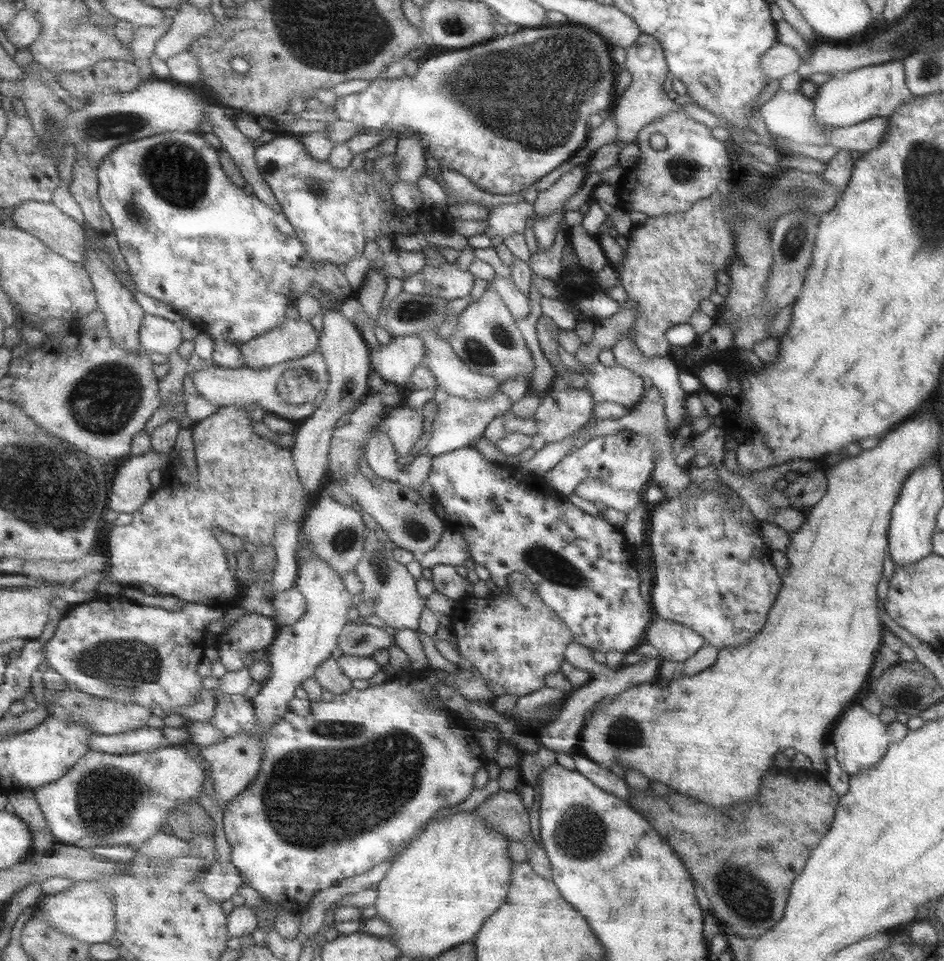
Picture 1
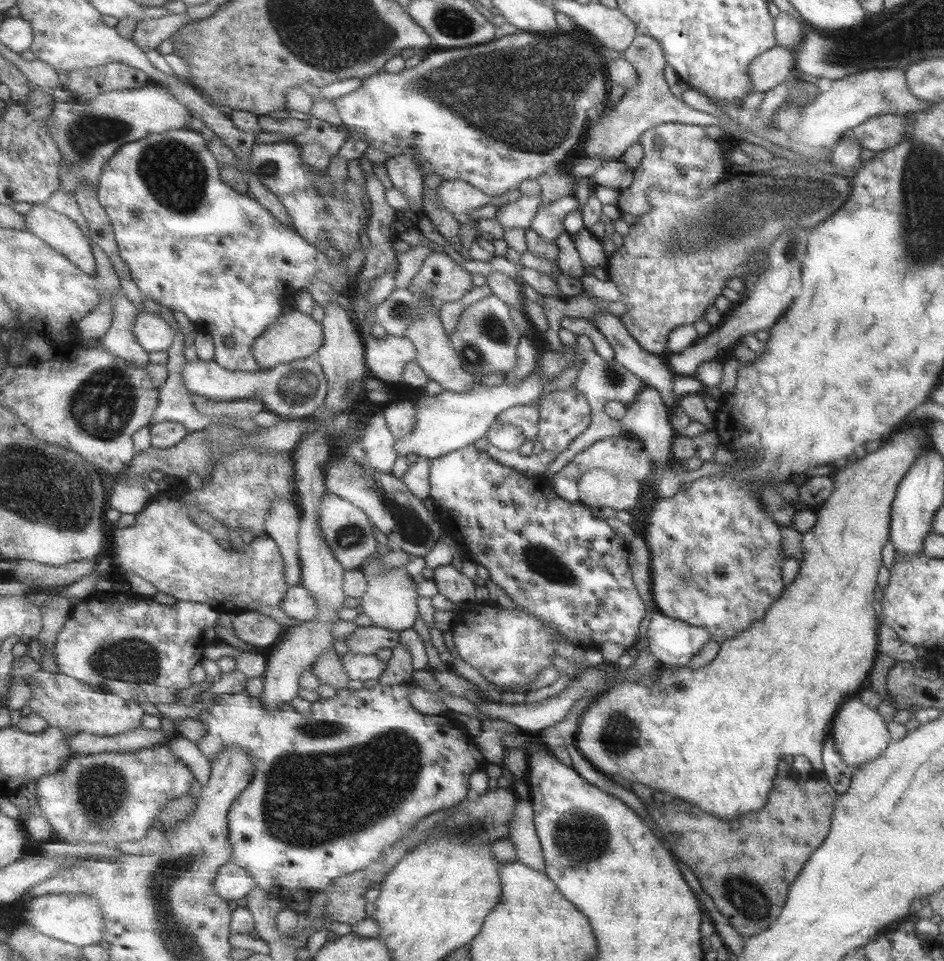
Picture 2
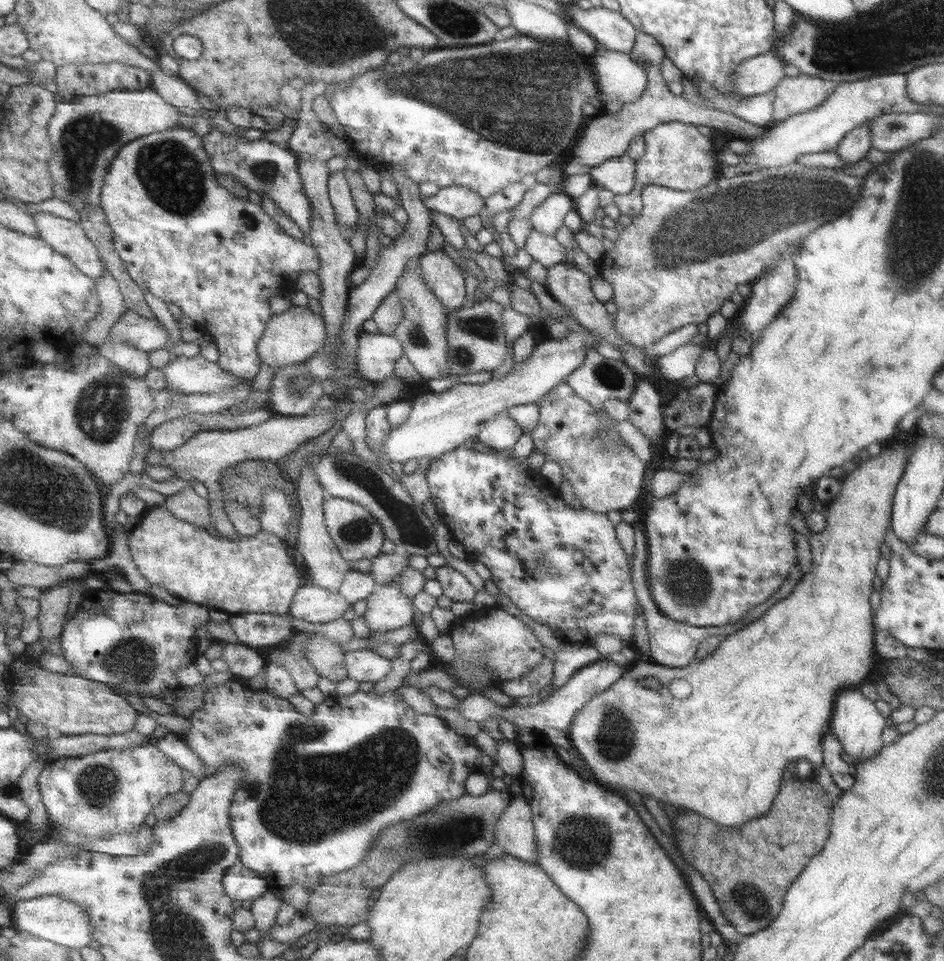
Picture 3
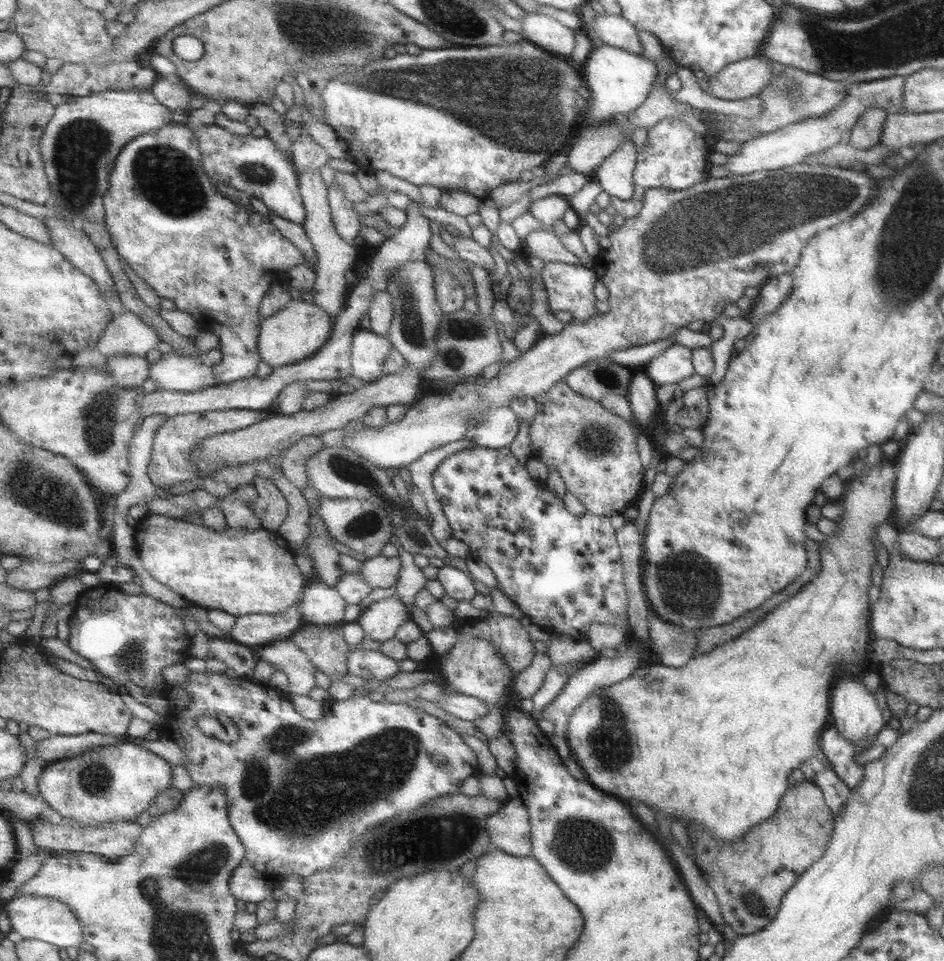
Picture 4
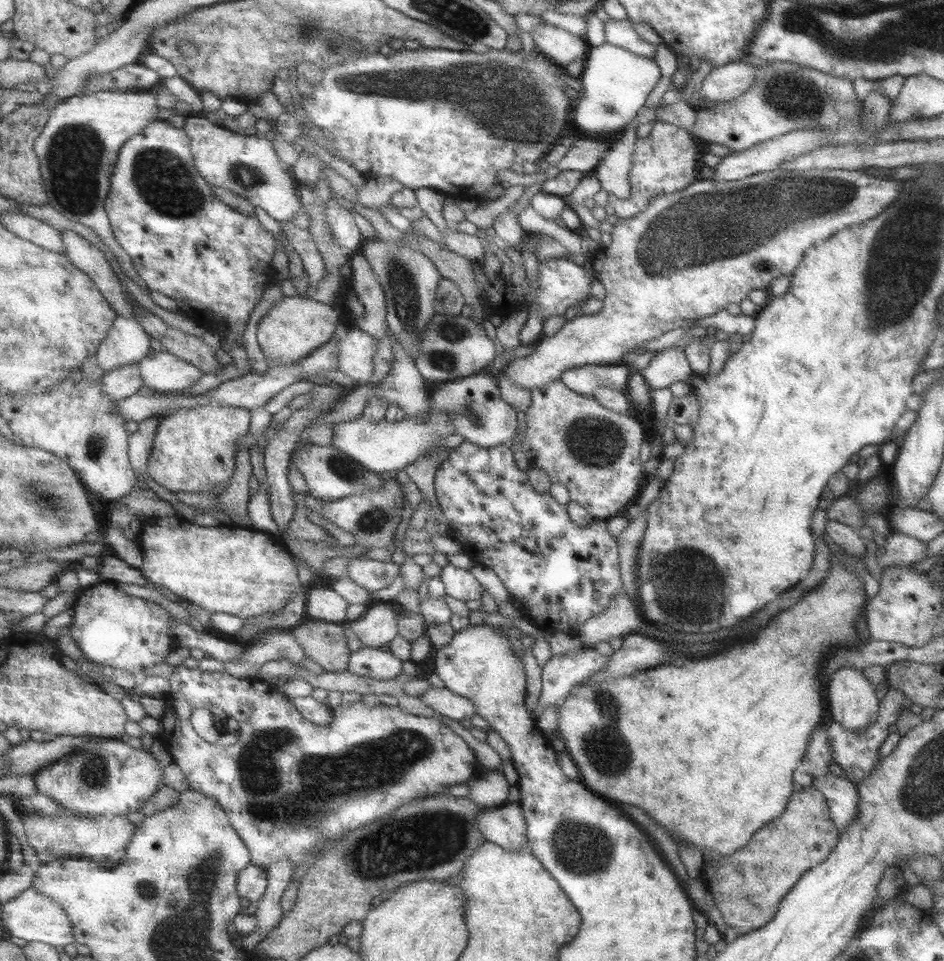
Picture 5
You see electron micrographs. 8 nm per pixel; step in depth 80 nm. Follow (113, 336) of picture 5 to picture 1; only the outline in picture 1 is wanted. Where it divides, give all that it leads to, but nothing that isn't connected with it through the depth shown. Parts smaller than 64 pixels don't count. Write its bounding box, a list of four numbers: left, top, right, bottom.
[141,314,184,358]

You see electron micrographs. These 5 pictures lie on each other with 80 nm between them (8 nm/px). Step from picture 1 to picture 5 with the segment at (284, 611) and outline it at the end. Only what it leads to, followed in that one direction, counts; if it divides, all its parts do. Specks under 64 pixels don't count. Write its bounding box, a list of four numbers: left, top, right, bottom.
[307,585,350,624]

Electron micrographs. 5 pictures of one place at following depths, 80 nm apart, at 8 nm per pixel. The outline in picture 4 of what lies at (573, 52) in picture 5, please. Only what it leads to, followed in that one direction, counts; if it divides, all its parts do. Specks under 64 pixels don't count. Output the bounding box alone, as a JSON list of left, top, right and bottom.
[522,11,575,59]

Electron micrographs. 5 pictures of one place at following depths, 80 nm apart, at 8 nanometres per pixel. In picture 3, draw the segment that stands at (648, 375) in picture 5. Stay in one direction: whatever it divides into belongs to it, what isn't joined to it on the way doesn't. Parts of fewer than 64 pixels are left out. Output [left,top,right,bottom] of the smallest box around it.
[655,339,718,383]

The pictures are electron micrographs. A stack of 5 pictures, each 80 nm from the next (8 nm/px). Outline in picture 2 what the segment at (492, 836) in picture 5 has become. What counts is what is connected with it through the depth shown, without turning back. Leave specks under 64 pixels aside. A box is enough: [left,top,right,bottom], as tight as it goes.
[509,799,547,872]

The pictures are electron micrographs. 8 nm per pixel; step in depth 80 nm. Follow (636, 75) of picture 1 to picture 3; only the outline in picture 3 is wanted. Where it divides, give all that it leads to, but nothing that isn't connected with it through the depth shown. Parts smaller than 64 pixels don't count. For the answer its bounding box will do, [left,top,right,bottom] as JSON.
[568,32,768,168]

